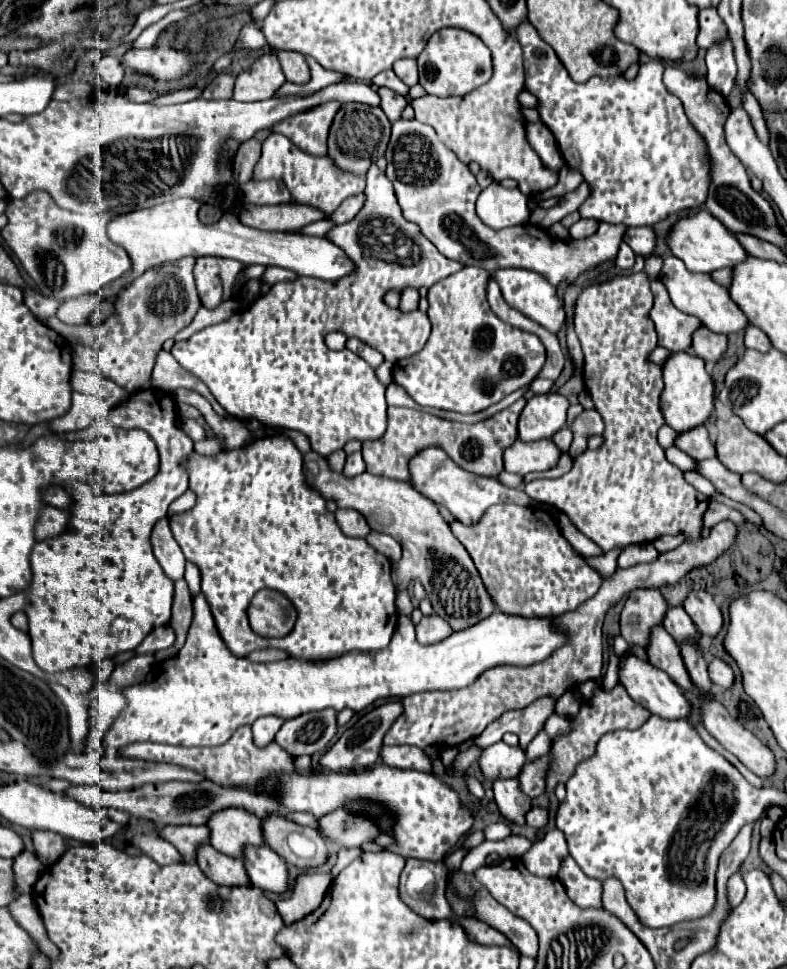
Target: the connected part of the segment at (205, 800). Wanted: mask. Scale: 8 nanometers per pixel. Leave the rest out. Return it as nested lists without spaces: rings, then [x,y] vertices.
[[[209,780],[199,782],[199,784],[191,784],[191,782],[163,782],[163,784],[147,784],[147,786],[139,786],[133,790],[121,790],[121,792],[105,792],[99,786],[71,786],[69,790],[65,790],[65,796],[73,798],[75,802],[89,806],[89,808],[97,808],[97,810],[107,810],[107,808],[119,808],[119,810],[127,810],[131,816],[143,816],[147,820],[155,820],[155,824],[163,826],[163,824],[205,824],[207,818],[223,808],[229,806],[239,806],[239,808],[247,808],[249,812],[255,812],[255,816],[263,818],[275,810],[281,810],[279,802],[275,796],[269,794],[257,794],[253,790],[247,788],[227,788],[227,786],[219,786],[213,784]]]

